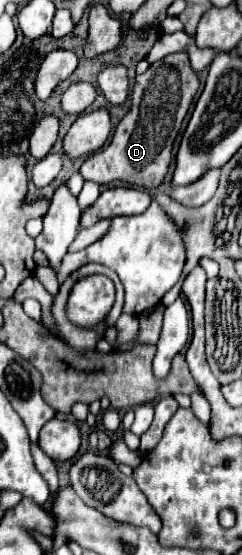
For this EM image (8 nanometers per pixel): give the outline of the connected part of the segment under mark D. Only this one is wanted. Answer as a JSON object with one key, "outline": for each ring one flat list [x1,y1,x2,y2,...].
{"outline":[[185,53,167,55,155,61,143,75,137,75,131,93,131,109,119,121,111,143,105,145,99,153,89,155,81,165,83,179,91,179,101,185,125,181,141,185,141,189,159,187,169,171,173,159,173,143,179,135,197,89,199,75,191,69]]}

